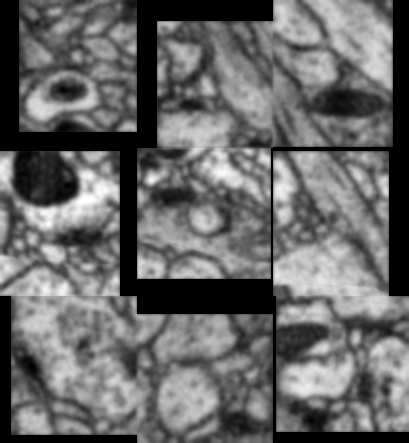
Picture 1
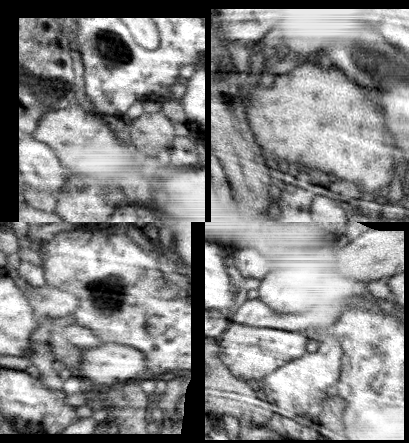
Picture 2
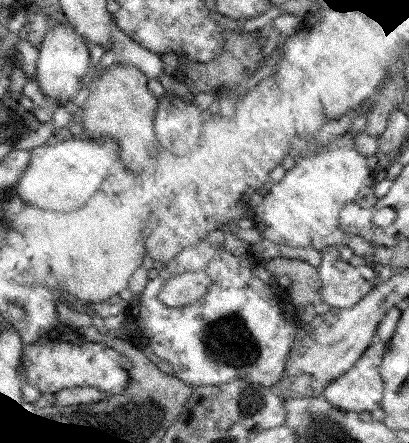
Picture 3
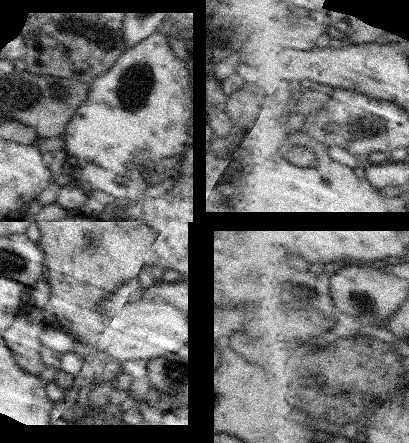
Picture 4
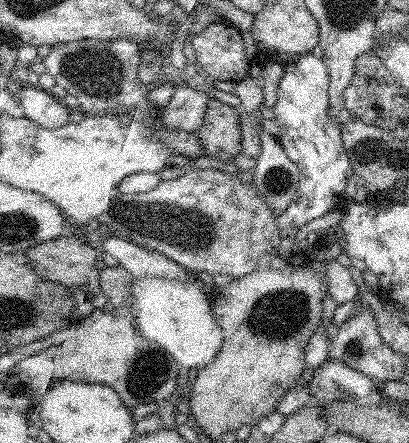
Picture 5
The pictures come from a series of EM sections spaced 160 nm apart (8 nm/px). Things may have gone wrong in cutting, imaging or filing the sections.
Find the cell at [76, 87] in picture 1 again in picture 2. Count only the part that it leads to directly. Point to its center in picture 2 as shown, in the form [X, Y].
[114, 364]

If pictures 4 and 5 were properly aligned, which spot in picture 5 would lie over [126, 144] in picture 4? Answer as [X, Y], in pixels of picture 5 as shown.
[309, 167]

